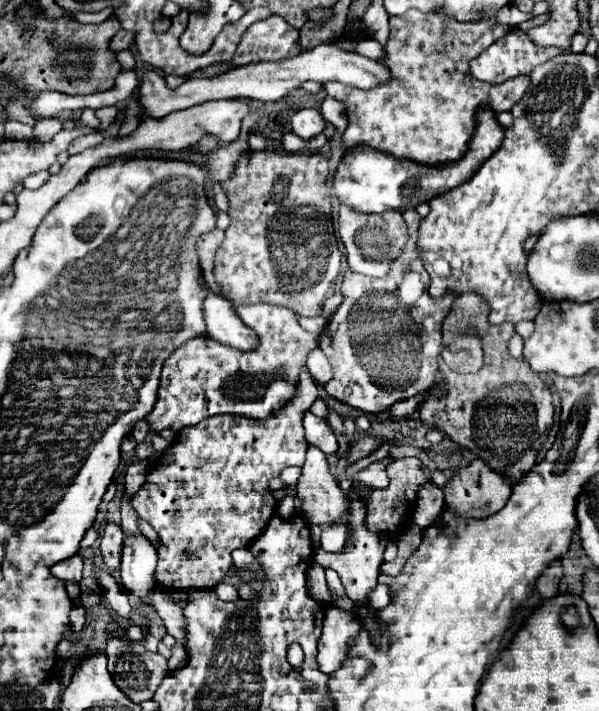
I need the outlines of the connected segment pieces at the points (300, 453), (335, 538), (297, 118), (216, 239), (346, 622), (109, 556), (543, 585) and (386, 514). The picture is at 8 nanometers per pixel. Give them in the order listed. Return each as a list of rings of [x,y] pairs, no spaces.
[[[308,368],[300,372],[298,396],[288,402],[284,410],[266,420],[252,420],[246,416],[221,414],[194,428],[184,428],[178,432],[170,448],[166,448],[150,466],[146,482],[132,498],[132,506],[138,516],[156,530],[158,534],[158,568],[156,580],[166,590],[190,592],[190,588],[214,588],[218,586],[232,568],[232,552],[236,548],[248,548],[254,538],[258,538],[268,520],[274,516],[276,498],[270,490],[270,480],[278,478],[288,466],[302,466],[306,460],[308,442],[304,438],[302,416],[318,398],[316,382],[312,380]]]
[[[334,524],[322,532],[322,548],[326,552],[340,552],[346,540],[346,526],[344,524]]]
[[[314,108],[308,110],[298,110],[292,116],[292,132],[296,132],[300,138],[312,138],[316,134],[320,134],[324,130],[326,122],[322,118],[322,114]]]
[[[218,228],[208,232],[208,234],[204,234],[198,240],[198,256],[200,256],[200,266],[202,266],[204,280],[210,286],[210,290],[214,290],[216,294],[228,299],[227,295],[218,288],[218,282],[214,280],[214,254],[216,254],[218,246],[222,244],[222,240],[224,240],[224,232],[218,230]]]
[[[338,606],[326,610],[326,620],[322,636],[318,640],[318,668],[324,674],[336,672],[342,662],[348,658],[348,642],[354,640],[360,632],[360,624],[352,612],[346,612]]]
[[[108,522],[104,528],[104,536],[100,540],[100,550],[104,556],[104,564],[110,570],[120,568],[120,558],[122,558],[122,544],[124,544],[124,532],[118,524]]]
[[[560,560],[552,564],[552,568],[546,568],[544,574],[538,578],[538,592],[542,596],[542,600],[548,600],[548,598],[554,598],[558,596],[558,584],[560,584],[560,576],[562,576],[562,566],[560,566]]]
[[[390,456],[390,464],[386,466],[390,476],[390,486],[386,490],[362,490],[364,506],[366,506],[366,528],[386,538],[398,538],[410,524],[416,508],[420,488],[430,482],[426,472],[422,470],[420,458],[394,458]]]

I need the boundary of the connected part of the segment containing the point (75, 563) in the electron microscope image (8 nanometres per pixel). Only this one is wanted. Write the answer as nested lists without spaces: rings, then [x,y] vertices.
[[[72,556],[54,566],[58,568],[56,572],[58,572],[60,580],[76,580],[78,582],[82,578],[82,558],[80,556]]]

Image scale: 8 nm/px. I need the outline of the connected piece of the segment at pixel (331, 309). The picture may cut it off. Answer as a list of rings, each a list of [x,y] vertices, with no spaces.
[[[336,292],[336,294],[332,294],[326,302],[324,302],[324,312],[322,312],[322,316],[326,318],[326,320],[330,320],[330,316],[336,312],[336,308],[338,308],[338,304],[342,302],[342,296]]]

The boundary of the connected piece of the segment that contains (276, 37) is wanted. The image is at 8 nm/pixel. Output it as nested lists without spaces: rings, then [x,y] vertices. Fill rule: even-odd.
[[[270,16],[250,26],[250,36],[242,36],[232,64],[244,66],[260,60],[282,60],[302,52],[298,30],[288,26],[284,18]]]

